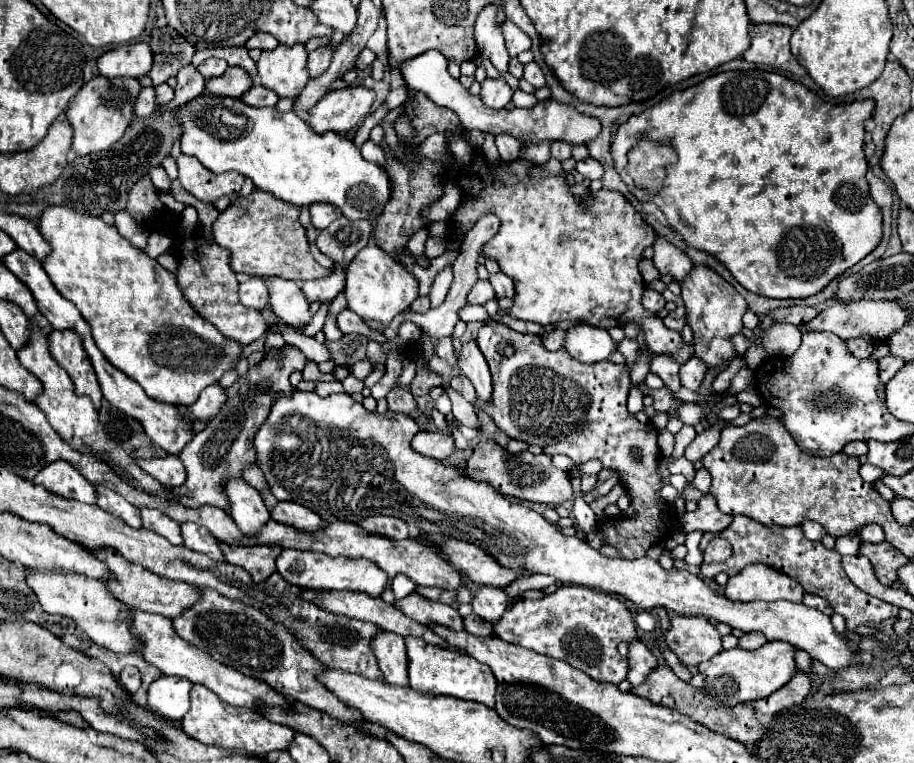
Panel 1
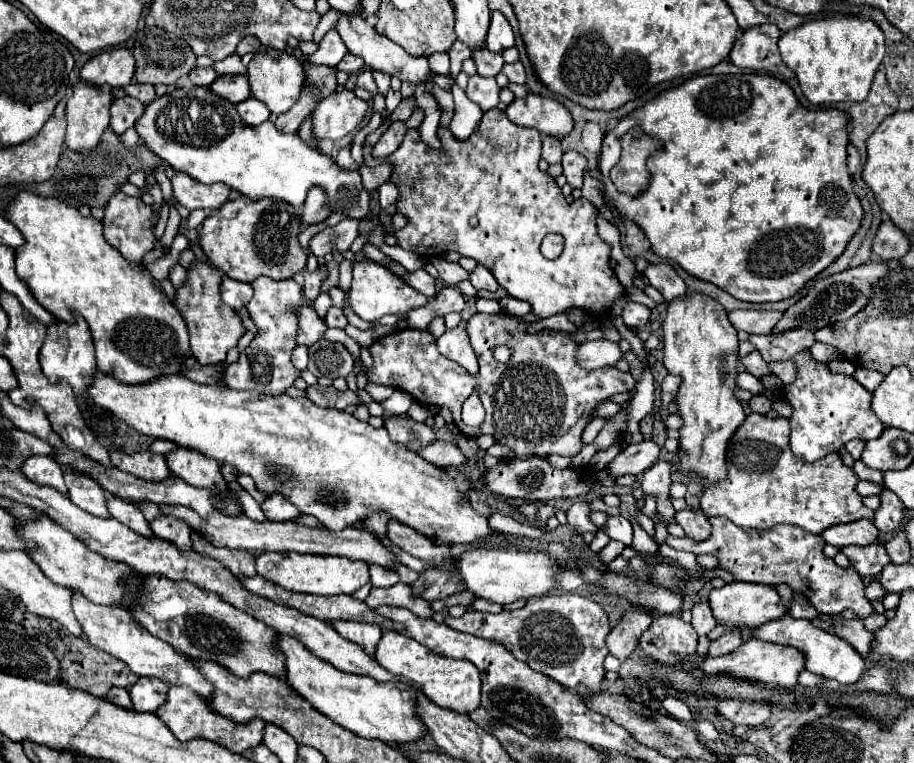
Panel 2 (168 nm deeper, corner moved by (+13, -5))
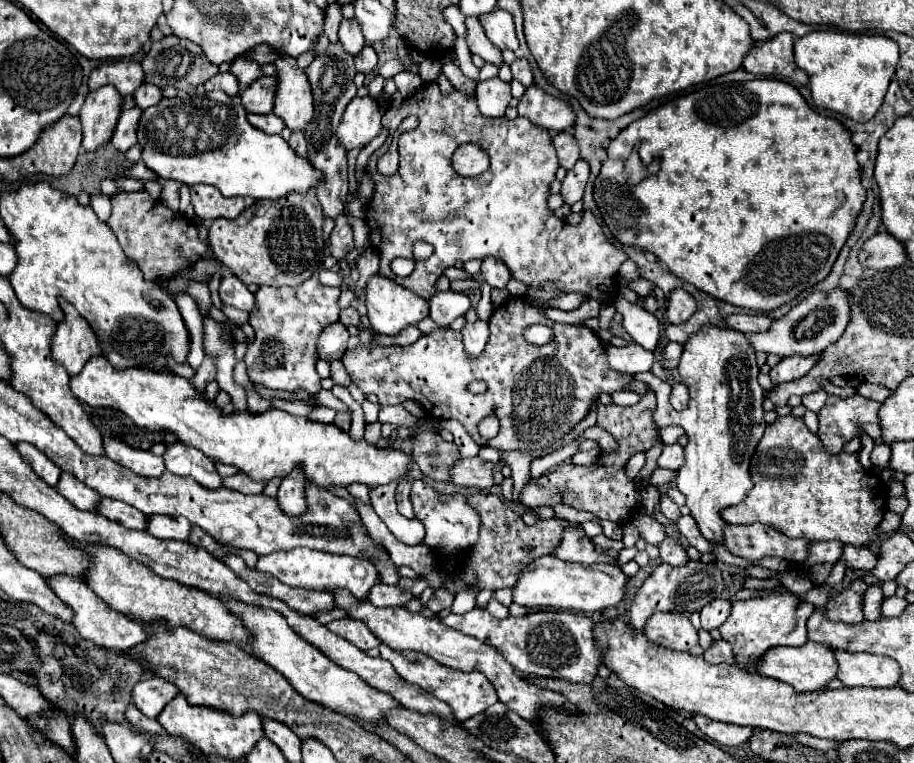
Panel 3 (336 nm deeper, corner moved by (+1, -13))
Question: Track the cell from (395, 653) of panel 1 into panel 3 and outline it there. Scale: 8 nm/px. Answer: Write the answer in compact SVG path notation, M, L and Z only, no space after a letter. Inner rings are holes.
M344 618L344 620L332 620L326 624L328 630L332 630L334 634L342 636L344 640L352 642L354 646L358 646L360 650L370 650L380 646L382 642L378 640L378 636L374 636L370 632L370 628L360 622L360 620L352 620L352 618Z

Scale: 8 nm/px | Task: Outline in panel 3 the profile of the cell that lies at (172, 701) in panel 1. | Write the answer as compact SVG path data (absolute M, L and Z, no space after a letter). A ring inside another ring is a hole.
M146 678L134 686L132 700L138 710L148 718L158 718L164 706L178 694L178 688L164 678Z

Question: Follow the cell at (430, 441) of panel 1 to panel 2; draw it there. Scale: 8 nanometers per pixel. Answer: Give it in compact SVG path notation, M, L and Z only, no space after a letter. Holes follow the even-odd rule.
M436 440L430 446L418 450L418 454L438 468L458 468L466 462L466 456L460 452L460 448L454 442L450 444L446 440Z

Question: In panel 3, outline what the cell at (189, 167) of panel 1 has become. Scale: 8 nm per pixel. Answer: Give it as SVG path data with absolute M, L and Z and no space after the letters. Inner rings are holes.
M192 186L192 206L198 218L216 220L216 218L236 218L244 208L244 198L226 198L214 190L214 186Z

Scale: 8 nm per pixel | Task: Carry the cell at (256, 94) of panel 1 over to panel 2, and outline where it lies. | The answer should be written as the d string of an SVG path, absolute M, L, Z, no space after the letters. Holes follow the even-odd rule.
M248 98L248 100L240 102L240 104L236 104L236 110L238 110L240 118L242 118L248 126L258 126L258 124L266 122L268 116L270 116L270 110L266 108L266 104L262 104L262 102L256 100L256 98Z

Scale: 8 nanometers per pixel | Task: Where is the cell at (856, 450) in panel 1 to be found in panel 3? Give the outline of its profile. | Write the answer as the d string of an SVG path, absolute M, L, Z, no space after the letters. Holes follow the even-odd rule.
M876 444L872 454L870 454L870 460L874 466L880 466L880 468L888 468L888 460L890 460L890 448L886 444Z

